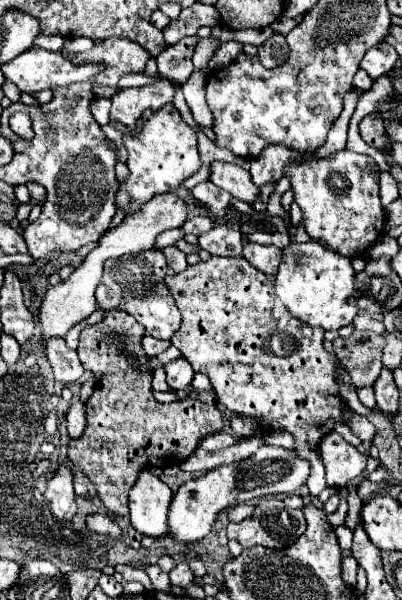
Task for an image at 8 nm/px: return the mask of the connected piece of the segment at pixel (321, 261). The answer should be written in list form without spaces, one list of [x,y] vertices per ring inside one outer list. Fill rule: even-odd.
[[[316,241],[290,243],[282,249],[280,271],[276,275],[276,295],[292,315],[312,327],[340,329],[358,315],[358,285],[354,285],[354,269],[348,257],[322,247]]]

